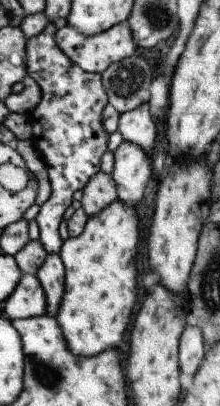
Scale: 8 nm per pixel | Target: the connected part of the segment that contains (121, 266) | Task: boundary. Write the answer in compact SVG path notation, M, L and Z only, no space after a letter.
M114 200L96 215L87 216L82 233L62 242L58 257L64 266L63 294L54 315L68 349L82 355L96 355L108 347L116 347L128 325L134 301L136 301L136 263L134 253L138 245L138 218L134 205Z

